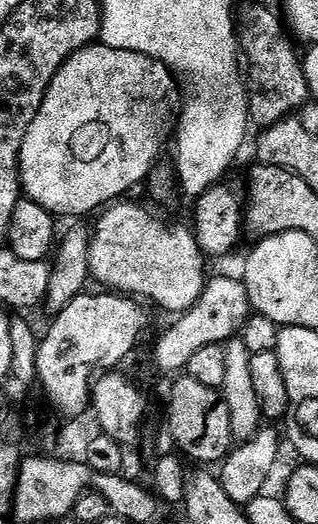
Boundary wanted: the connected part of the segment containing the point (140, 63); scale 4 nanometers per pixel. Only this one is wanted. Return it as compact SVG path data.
M101 42L73 52L52 78L46 97L22 139L18 155L21 191L58 218L97 213L125 197L122 196L125 192L132 191L141 180L143 183L149 177L161 157L158 155L162 152L162 128L158 119L162 112L166 116L175 115L174 92L176 96L174 73L144 54L112 50Z

